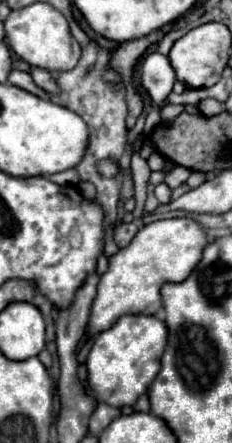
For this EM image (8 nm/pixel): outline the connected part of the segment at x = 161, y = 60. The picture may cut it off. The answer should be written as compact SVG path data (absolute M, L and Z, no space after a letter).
M151 52L141 66L141 84L151 94L152 106L143 130L144 134L150 135L153 128L162 122L159 106L171 94L175 84L175 72L169 58L159 52Z

